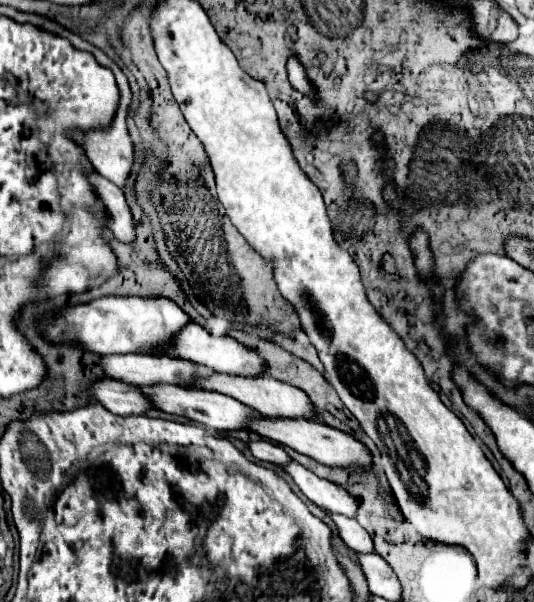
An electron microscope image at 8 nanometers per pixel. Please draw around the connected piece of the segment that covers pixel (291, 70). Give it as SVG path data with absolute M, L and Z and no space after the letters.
M290 54L290 56L288 56L286 70L288 70L288 80L290 80L290 84L292 84L298 92L302 92L304 96L310 96L312 100L318 100L318 88L316 88L316 84L308 78L306 66L300 62L300 58L298 58L296 54Z

